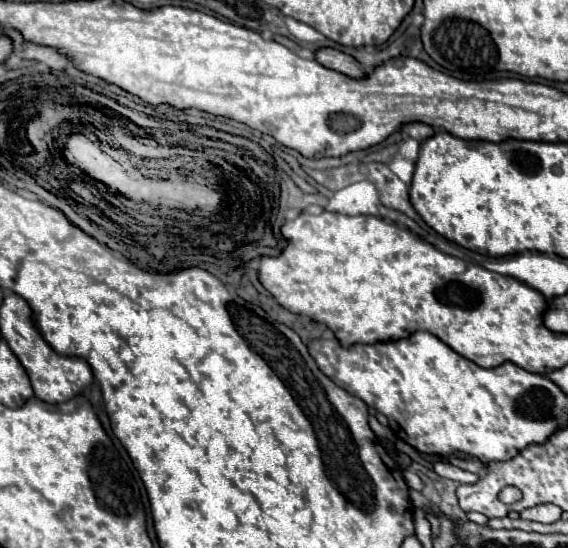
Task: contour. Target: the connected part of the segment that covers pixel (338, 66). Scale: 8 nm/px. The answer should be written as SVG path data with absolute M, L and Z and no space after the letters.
M319 48L315 52L315 60L319 64L323 64L325 68L331 68L331 70L337 70L337 72L343 72L351 78L363 78L367 72L363 70L363 66L349 54L343 54L341 50L335 50L335 48Z

